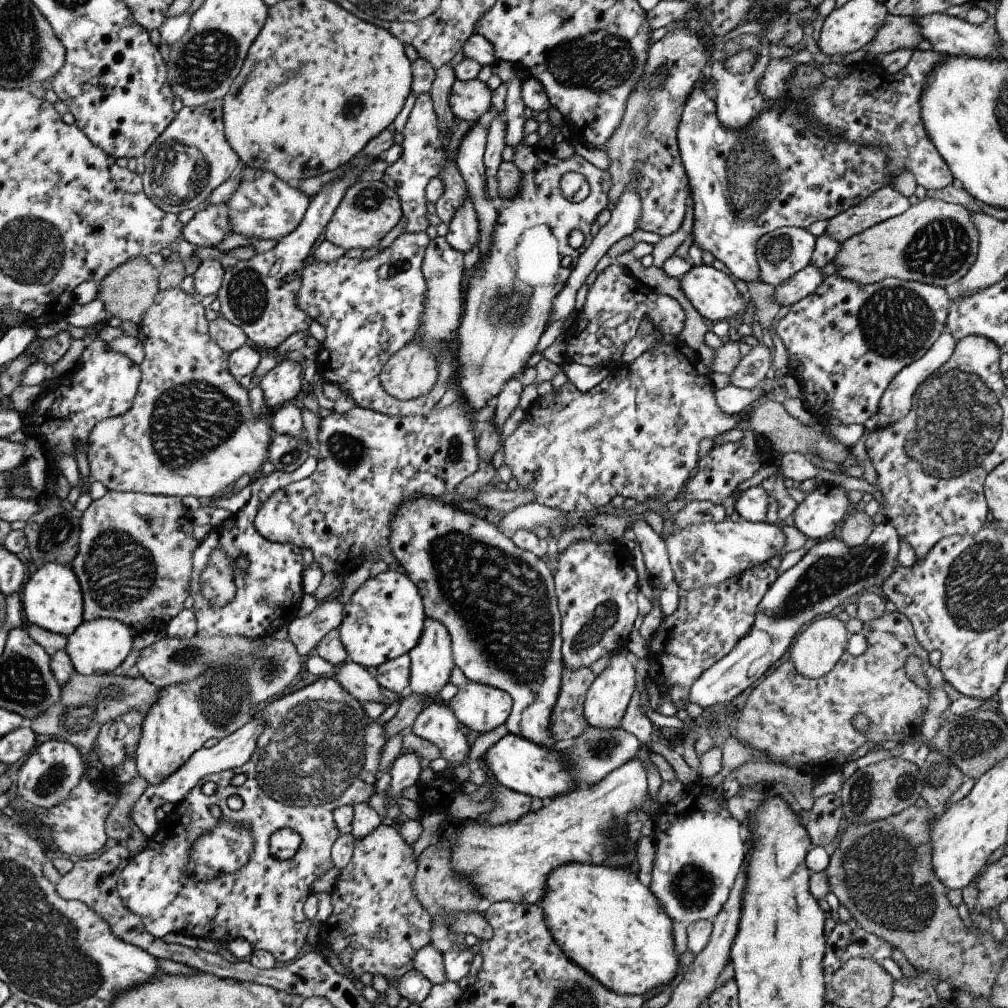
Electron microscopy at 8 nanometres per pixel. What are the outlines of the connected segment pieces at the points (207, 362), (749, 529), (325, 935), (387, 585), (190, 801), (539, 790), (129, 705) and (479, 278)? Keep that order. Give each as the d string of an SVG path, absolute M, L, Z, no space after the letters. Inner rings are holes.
M180 286L162 290L158 292L154 303L148 308L142 322L139 324L138 340L142 342L145 358L140 364L141 382L134 398L134 404L130 406L128 412L124 412L121 416L106 418L98 422L92 432L88 434L88 448L86 448L86 456L89 458L90 479L99 481L108 488L108 491L114 490L119 492L140 492L143 494L176 496L180 499L184 496L193 496L198 498L211 498L222 496L245 474L253 481L264 463L268 459L268 448L270 448L270 438L272 437L272 426L270 424L269 413L262 414L256 418L256 414L252 414L250 409L249 390L242 388L239 379L230 374L228 367L228 358L220 346L210 337L209 322L206 320L205 310L207 306L201 303L202 300L192 294L184 292Z
M704 522L661 535L668 548L668 557L675 582L680 590L702 590L709 586L720 586L724 582L740 578L754 566L768 562L776 555L782 557L786 537L782 524L765 522Z
M383 823L355 844L352 860L331 891L334 911L322 928L321 941L350 970L350 981L368 972L398 982L413 970L416 952L431 942L433 918L412 892L417 860L399 832Z
M386 570L368 578L344 605L340 640L348 652L349 661L363 668L377 668L386 662L408 654L420 642L426 614L418 588L407 574Z
M320 678L317 682L314 682L301 690L296 690L293 694L278 698L278 700L272 702L271 705L266 706L264 710L258 712L254 719L264 720L264 732L262 732L260 738L258 738L258 744L256 744L256 748L254 748L252 758L240 768L226 770L205 777L199 782L199 785L197 785L195 789L190 790L190 794L188 794L186 800L184 800L183 803L176 805L173 810L166 815L166 818L159 822L158 832L156 832L152 838L147 840L144 850L130 858L128 865L122 870L122 873L118 878L117 892L124 906L126 906L126 910L137 914L145 930L148 934L152 934L153 938L162 939L162 937L166 936L168 933L174 932L179 932L180 934L196 938L197 940L200 938L214 940L221 944L228 944L236 938L244 938L244 940L250 942L253 950L266 950L269 954L274 956L275 961L284 963L294 961L296 956L300 954L301 948L307 942L307 934L313 922L306 918L306 914L304 914L304 904L306 904L306 898L309 898L313 893L313 882L320 878L320 876L324 875L330 870L330 868L335 866L332 861L331 850L334 842L336 842L341 835L334 823L334 810L343 805L367 803L373 796L374 790L372 790L372 788L377 784L378 774L382 774L378 771L380 770L380 768L378 768L378 766L380 766L380 753L382 752L384 745L387 743L387 740L384 738L384 725L380 726L376 720L370 720L363 709L363 704L344 690L334 678ZM237 774L244 774L246 776L246 781L240 786L233 786L231 780ZM207 782L213 782L217 786L214 794L210 796L205 795L202 791L203 785ZM234 795L240 796L243 802L242 808L240 808L238 812L230 810L226 803L227 798ZM211 804L215 804L220 808L222 811L222 818L218 819L211 816ZM226 822L232 824L232 826L246 828L246 830L250 830L250 834L252 834L252 840L254 840L252 846L254 846L254 848L252 848L252 854L250 854L250 858L248 858L246 864L244 864L240 870L234 870L232 874L226 874L226 872L224 872L224 874L218 874L216 878L210 878L210 880L201 879L196 882L196 878L189 878L186 876L186 866L188 866L188 860L190 860L190 846L194 846L194 842L196 842L200 836L204 836L204 832L210 832L210 830L216 828L216 826L226 826ZM280 828L290 828L290 830L296 830L296 832L300 834L300 848L298 848L298 852L296 852L290 860L278 860L278 858L274 858L272 852L270 852L270 844L268 844L268 840L270 840L270 836L272 836L276 830L280 830Z
M588 726L584 734L580 734L570 743L562 744L561 749L555 747L554 750L509 733L488 748L483 758L488 760L488 768L500 784L509 790L529 795L531 799L540 798L545 802L576 792L584 786L598 784L629 759L637 756L641 746L640 740L624 728L603 730Z
M74 672L74 676L70 676L70 680L61 686L61 690L61 700L56 706L48 708L46 714L36 716L25 725L35 734L56 736L56 738L61 736L72 746L77 745L82 758L86 757L94 747L92 744L105 723L124 716L126 712L138 712L145 717L148 710L160 698L160 688L153 686L152 682L147 682L144 677L129 678L123 675L114 676L111 673L82 675Z
M523 141L514 149L514 164L522 172L522 188L516 198L499 201L498 224L496 224L496 238L488 252L488 256L474 266L474 276L468 280L468 295L464 306L455 349L457 352L458 368L455 388L461 398L468 402L472 413L482 410L490 403L500 388L510 378L520 378L528 366L528 359L536 352L538 340L548 327L548 320L552 314L552 300L560 294L566 285L572 270L576 267L578 258L587 250L592 242L592 224L597 220L602 210L609 203L609 191L612 187L609 170L599 170L578 154L566 160L556 158L553 146L526 146ZM576 172L582 174L588 182L590 193L581 202L570 202L560 190L560 182L564 174ZM579 229L585 233L585 242L580 248L572 248L568 239L572 230Z

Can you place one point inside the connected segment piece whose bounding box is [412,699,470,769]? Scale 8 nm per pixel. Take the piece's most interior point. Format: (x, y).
(436, 723)

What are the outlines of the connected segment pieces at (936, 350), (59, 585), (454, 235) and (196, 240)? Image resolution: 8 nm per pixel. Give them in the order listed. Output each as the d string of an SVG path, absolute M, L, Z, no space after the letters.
M944 330L926 354L919 360L912 362L909 366L906 366L903 370L900 370L899 374L896 374L896 377L892 380L891 385L888 386L888 389L880 400L880 406L878 406L877 412L877 428L884 428L884 426L888 426L888 424L894 424L896 420L900 420L900 418L904 418L904 416L908 414L908 410L912 407L912 398L914 398L916 390L919 389L922 382L926 380L928 376L934 374L942 364L945 364L949 360L949 357L954 354L956 344L958 344L958 340L956 340L949 331Z
M52 562L36 568L31 575L20 591L25 623L68 637L84 621L83 595L74 570Z
M466 193L462 206L458 208L456 216L450 222L450 230L446 234L445 240L452 248L465 254L478 244L479 235L476 210L474 210L470 196Z
M210 204L204 210L198 210L186 226L183 226L182 238L198 247L216 247L230 233L228 222L228 204Z

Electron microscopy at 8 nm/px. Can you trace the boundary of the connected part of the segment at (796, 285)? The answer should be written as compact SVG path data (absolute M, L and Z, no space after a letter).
M810 264L800 272L796 272L792 278L788 278L786 284L776 287L774 298L778 304L782 304L782 307L795 304L814 294L825 278L818 266Z

